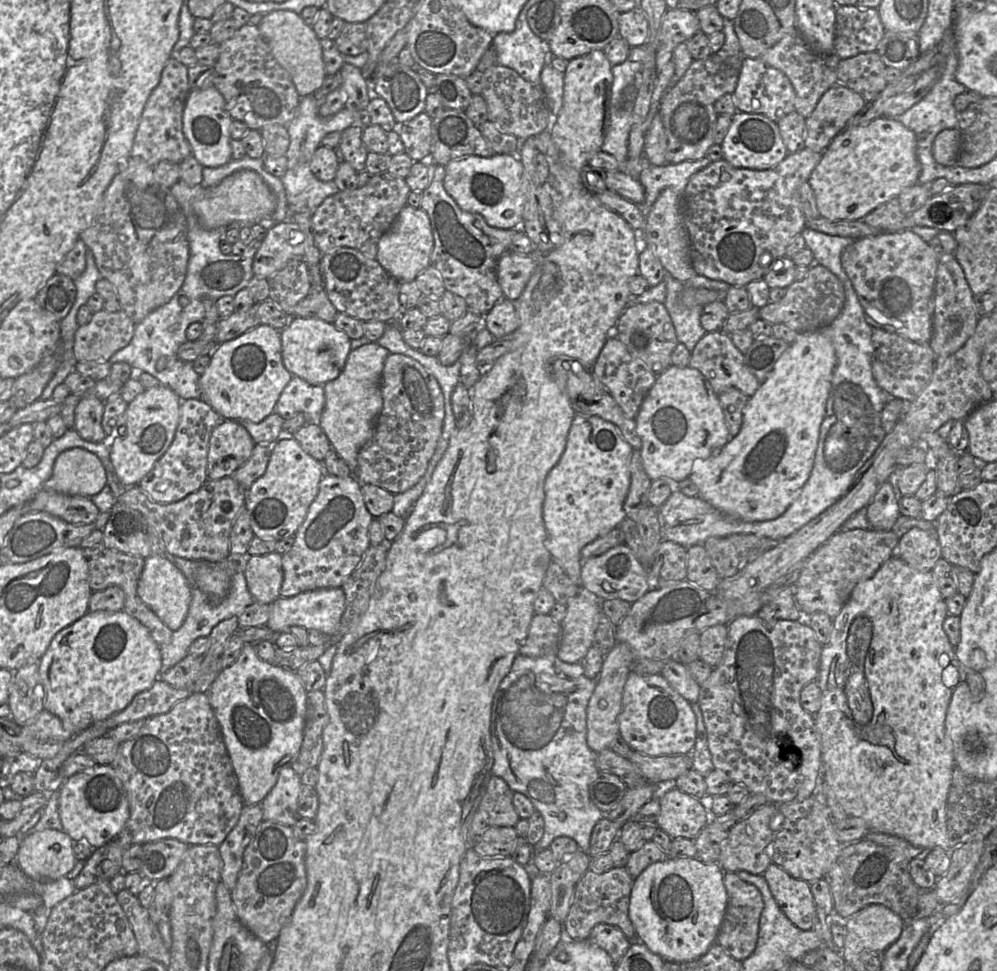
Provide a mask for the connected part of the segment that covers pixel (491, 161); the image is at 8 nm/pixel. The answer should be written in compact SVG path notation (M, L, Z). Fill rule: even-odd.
M494 154L491 157L470 155L452 160L445 166L444 189L462 210L482 215L489 226L499 229L521 229L525 207L521 160L506 154Z

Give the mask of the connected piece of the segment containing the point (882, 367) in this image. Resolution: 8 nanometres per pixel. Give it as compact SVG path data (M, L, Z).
M873 328L871 341L872 372L878 386L888 396L901 399L906 403L916 400L929 383L933 373L935 354L930 344L919 344L882 328Z

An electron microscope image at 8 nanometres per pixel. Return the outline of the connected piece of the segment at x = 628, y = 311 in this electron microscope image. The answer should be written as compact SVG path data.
M649 302L627 307L620 316L615 335L635 359L642 361L655 375L671 365L671 354L678 344L675 329L664 303Z

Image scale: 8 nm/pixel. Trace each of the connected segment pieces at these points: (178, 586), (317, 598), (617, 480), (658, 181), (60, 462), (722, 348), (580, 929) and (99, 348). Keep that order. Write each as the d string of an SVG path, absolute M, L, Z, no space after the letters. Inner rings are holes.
M152 556L145 559L137 594L170 630L181 627L191 602L191 590L183 573L167 558Z
M332 587L315 589L299 593L292 597L279 597L276 599L273 603L270 604L270 616L266 626L277 634L288 631L288 628L291 626L301 626L306 630L315 629L328 636L330 639L333 639L335 642L335 639L339 637L339 626L344 610L345 594L342 588Z
M575 415L565 450L545 478L542 506L545 547L552 560L580 587L582 548L626 518L623 504L630 486L632 454L632 447L614 424L598 416Z
M704 156L698 160L650 166L644 169L639 175L638 181L645 189L645 200L642 204L637 205L644 214L648 214L662 190L671 188L675 192L684 193L691 176L710 163L712 163L710 159Z
M74 447L61 452L55 460L48 487L70 495L92 497L107 485L106 470L97 455Z
M722 330L708 332L698 341L688 366L698 370L708 380L716 395L735 387L751 397L761 384L748 369L744 354L734 345L731 336Z
M617 867L604 873L588 870L577 883L569 912L563 922L564 934L569 939L587 940L594 926L605 923L619 928L631 941L636 933L629 918L629 902L634 879L625 867Z
M102 309L94 312L90 321L78 326L75 332L73 352L76 361L109 361L116 352L130 343L135 326L123 310L109 312Z

